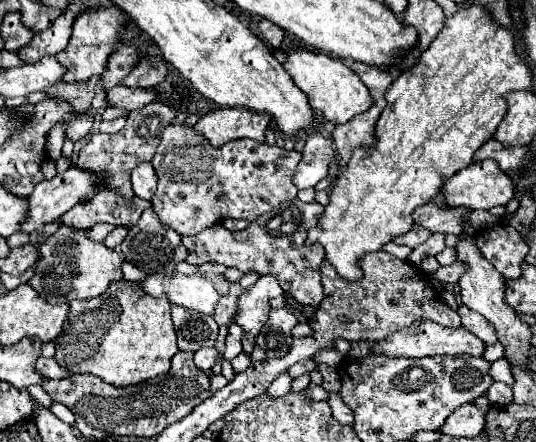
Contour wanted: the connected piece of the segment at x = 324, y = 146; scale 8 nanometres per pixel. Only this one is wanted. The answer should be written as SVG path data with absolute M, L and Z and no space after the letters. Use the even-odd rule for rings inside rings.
M318 130L308 132L308 140L306 140L306 146L302 152L304 152L304 160L302 160L300 168L296 168L296 176L294 176L296 186L300 190L312 188L312 186L316 186L318 180L328 176L330 164L336 158L336 150L332 146L332 140L326 138Z

